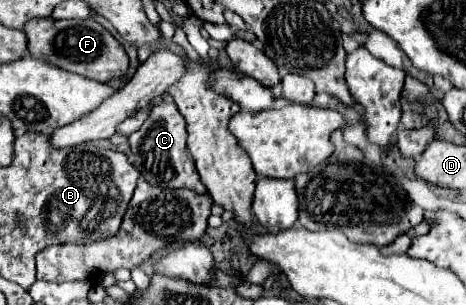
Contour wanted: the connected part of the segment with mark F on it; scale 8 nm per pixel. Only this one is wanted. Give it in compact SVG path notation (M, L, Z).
M31 19L25 23L25 33L29 31L29 53L47 61L59 69L89 77L93 81L107 83L111 79L123 77L129 69L129 57L125 47L97 21L93 19L71 19L71 21L53 21L53 19Z

